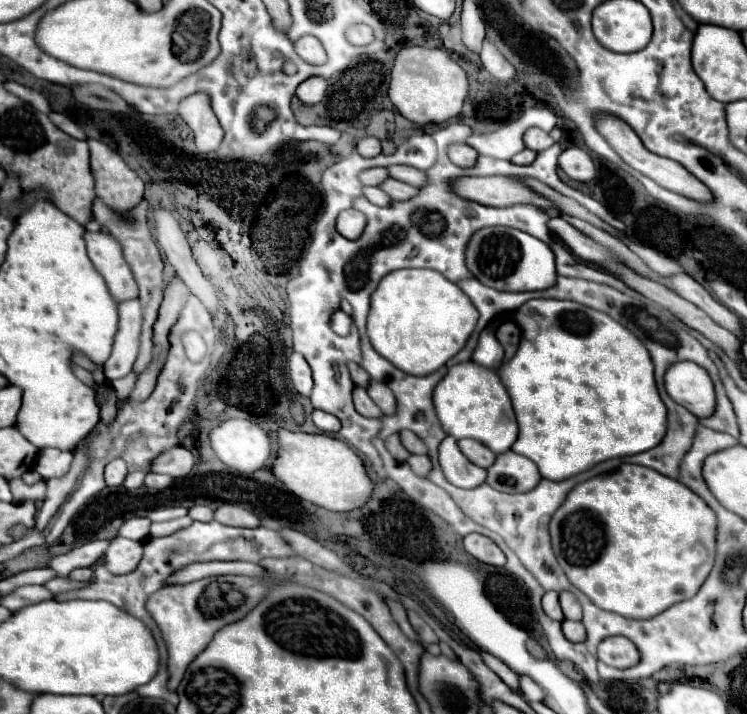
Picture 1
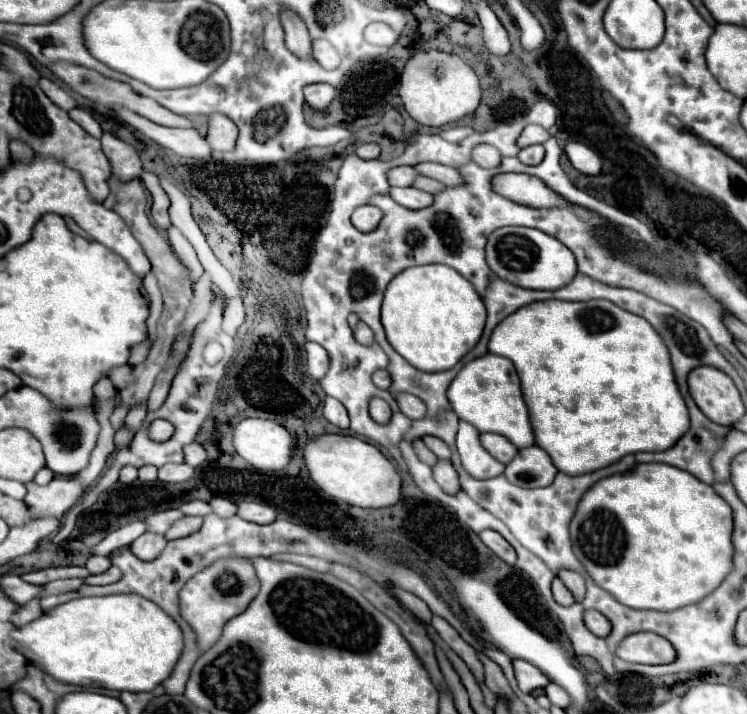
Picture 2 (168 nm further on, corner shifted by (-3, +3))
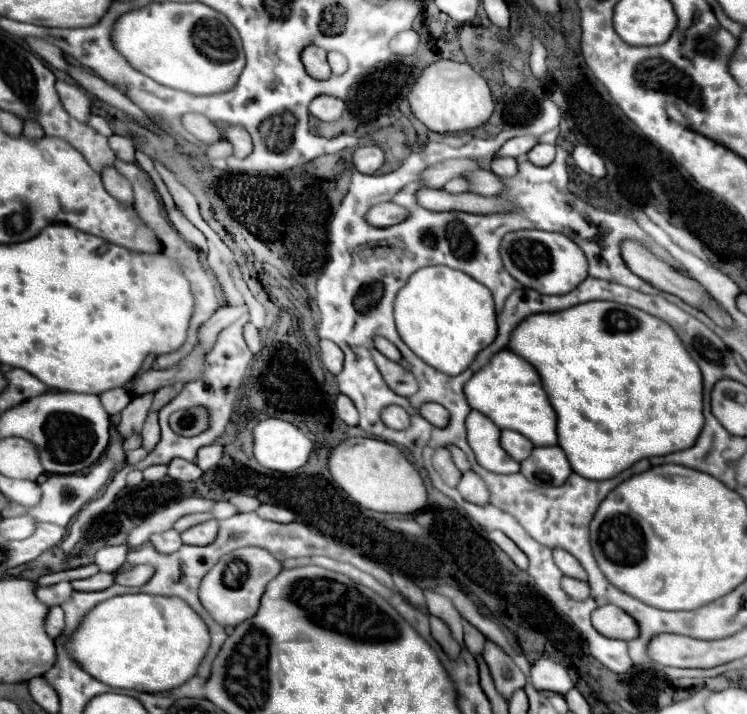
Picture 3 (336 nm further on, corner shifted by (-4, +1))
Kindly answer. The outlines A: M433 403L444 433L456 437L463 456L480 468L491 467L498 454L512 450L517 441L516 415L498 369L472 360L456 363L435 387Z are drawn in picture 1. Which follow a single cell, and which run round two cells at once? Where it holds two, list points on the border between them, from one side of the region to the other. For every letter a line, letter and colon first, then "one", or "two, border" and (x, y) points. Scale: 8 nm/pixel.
A: two, border (458, 440), (465, 437), (479, 440), (497, 454)

